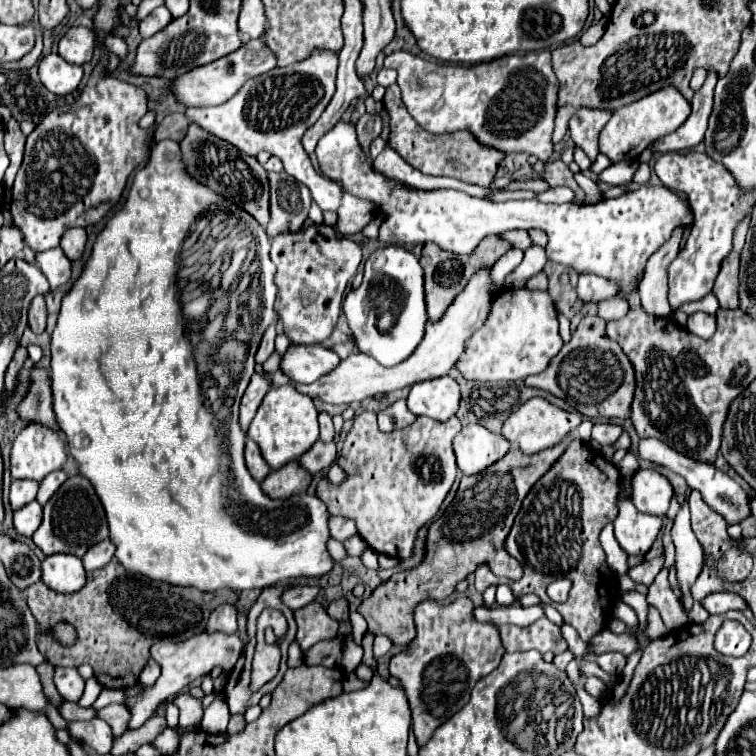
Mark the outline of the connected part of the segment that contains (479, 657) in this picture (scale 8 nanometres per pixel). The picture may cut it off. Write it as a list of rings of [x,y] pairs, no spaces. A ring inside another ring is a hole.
[[[460,595],[454,603],[444,607],[432,601],[420,603],[414,611],[416,637],[390,661],[390,675],[402,683],[408,697],[418,745],[424,745],[436,727],[468,703],[472,687],[498,667],[504,655],[498,631],[488,623],[474,621],[472,609],[474,605],[466,595]]]

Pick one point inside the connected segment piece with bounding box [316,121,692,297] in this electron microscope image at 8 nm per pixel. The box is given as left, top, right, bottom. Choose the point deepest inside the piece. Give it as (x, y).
(613, 239)

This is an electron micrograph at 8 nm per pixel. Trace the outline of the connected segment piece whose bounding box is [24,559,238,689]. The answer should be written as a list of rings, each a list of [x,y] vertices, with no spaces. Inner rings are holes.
[[[116,559],[102,569],[88,573],[86,585],[76,593],[56,593],[38,581],[24,591],[24,597],[34,619],[44,629],[44,647],[40,647],[40,651],[46,661],[54,667],[78,667],[88,663],[94,669],[98,683],[108,689],[128,689],[138,683],[140,671],[148,663],[150,647],[156,639],[190,639],[206,629],[208,617],[218,605],[236,603],[238,599],[232,589],[204,593],[194,587],[164,585],[144,575],[132,575]],[[58,617],[72,623],[78,631],[78,641],[72,647],[58,645],[50,635]]]

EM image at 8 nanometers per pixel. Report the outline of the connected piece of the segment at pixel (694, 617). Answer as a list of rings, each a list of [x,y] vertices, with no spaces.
[[[695,601],[692,609],[688,612],[690,623],[702,623],[709,617],[709,613],[703,608],[700,602]]]

